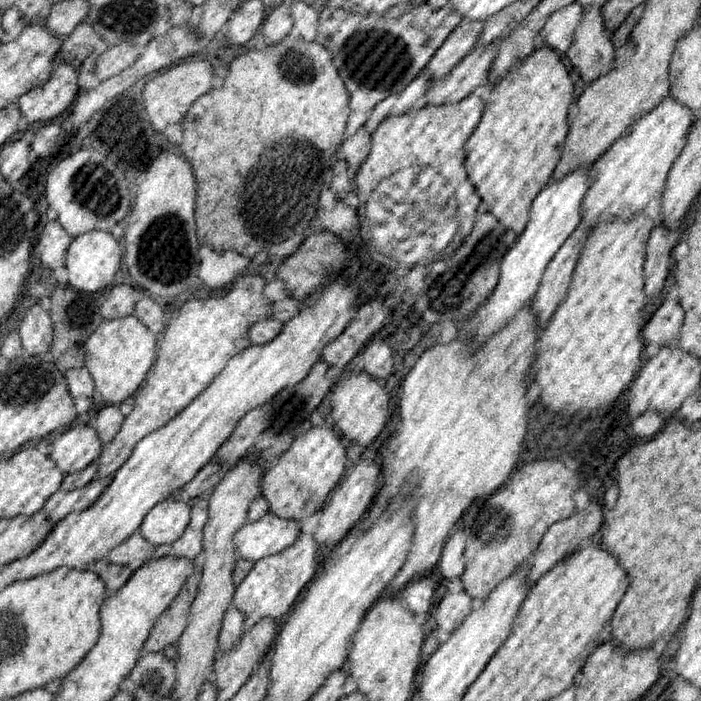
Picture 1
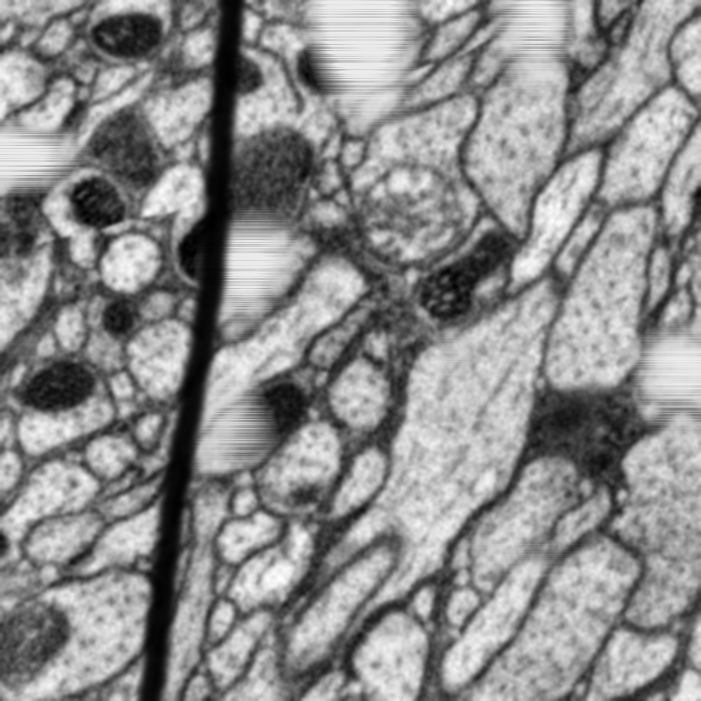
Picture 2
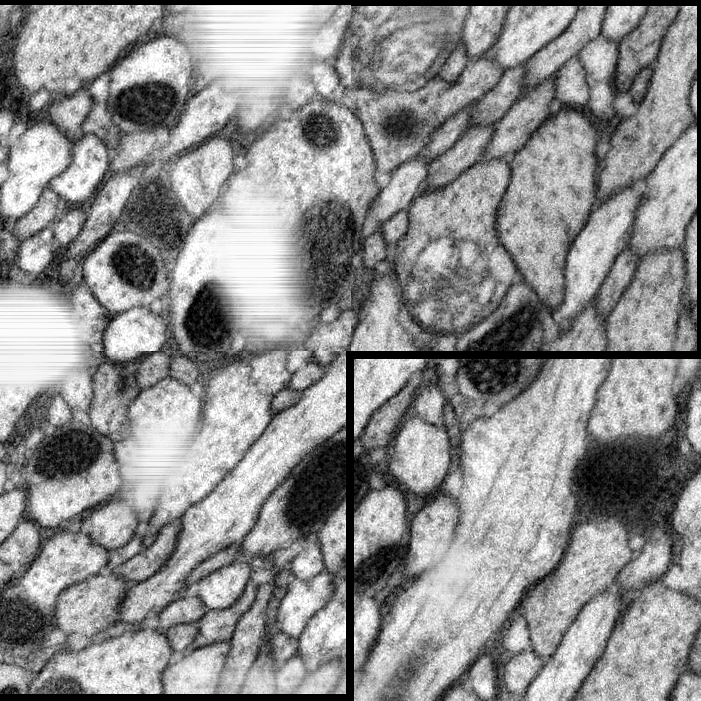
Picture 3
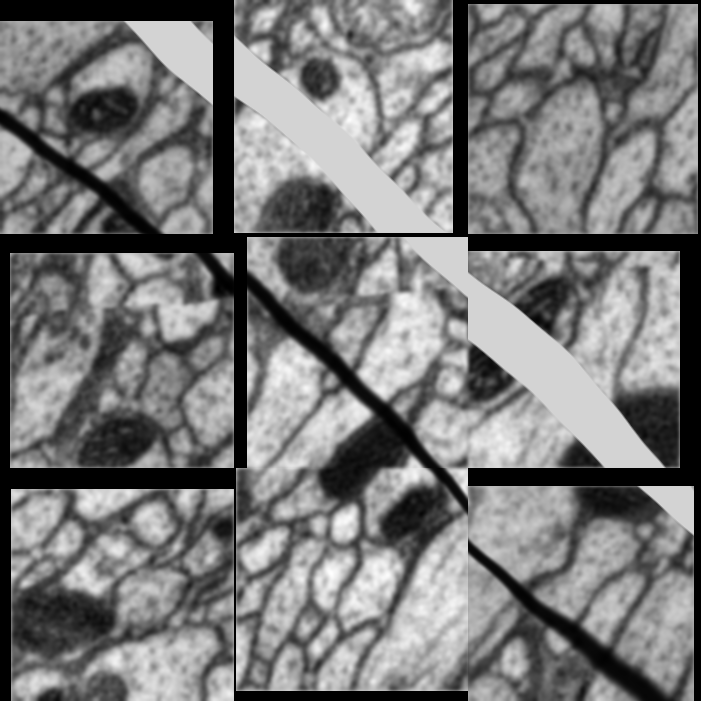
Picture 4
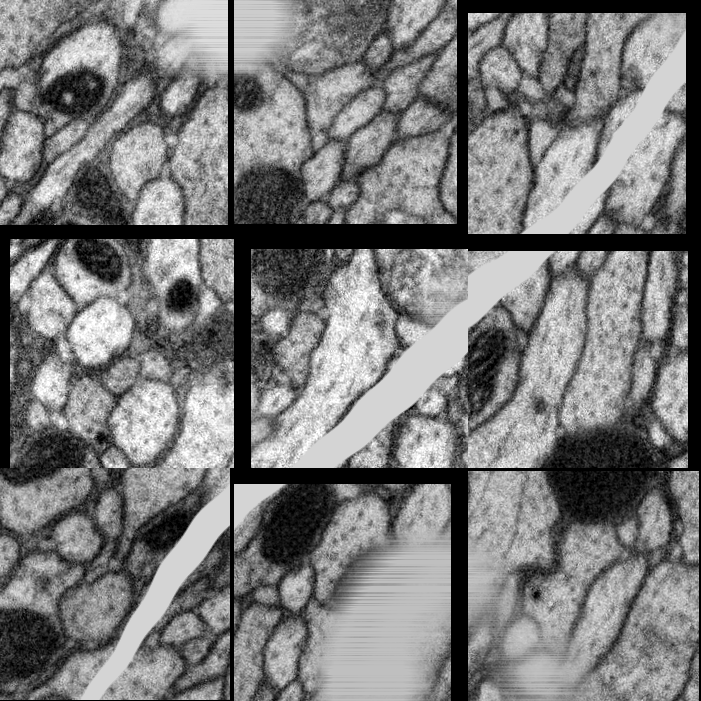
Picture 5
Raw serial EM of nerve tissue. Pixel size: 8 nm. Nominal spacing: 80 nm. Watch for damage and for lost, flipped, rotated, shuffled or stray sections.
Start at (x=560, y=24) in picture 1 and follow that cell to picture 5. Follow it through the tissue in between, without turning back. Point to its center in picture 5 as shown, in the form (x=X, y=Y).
(x=499, y=68)

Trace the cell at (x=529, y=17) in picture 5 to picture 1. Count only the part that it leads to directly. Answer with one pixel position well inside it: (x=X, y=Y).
(x=592, y=52)

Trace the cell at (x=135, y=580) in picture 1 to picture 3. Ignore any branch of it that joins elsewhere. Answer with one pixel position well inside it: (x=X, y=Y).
(x=191, y=688)

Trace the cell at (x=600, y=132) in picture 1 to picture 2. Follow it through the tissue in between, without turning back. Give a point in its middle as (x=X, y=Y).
(x=610, y=96)

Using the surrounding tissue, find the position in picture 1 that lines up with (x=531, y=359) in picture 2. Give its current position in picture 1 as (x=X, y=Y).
(x=526, y=363)

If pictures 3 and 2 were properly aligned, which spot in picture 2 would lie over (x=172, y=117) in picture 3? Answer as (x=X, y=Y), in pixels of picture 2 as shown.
(x=149, y=54)

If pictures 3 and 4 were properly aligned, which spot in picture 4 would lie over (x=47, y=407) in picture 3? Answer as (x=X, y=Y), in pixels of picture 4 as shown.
(x=97, y=399)

